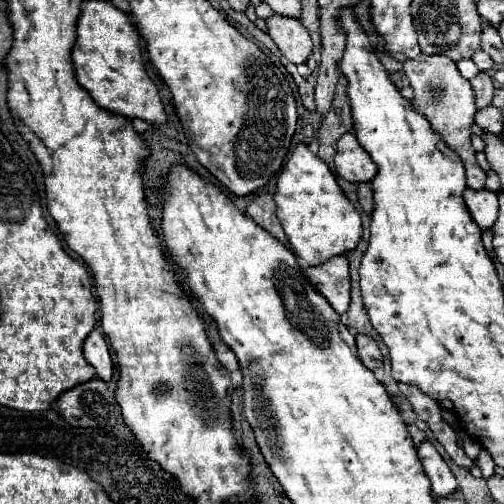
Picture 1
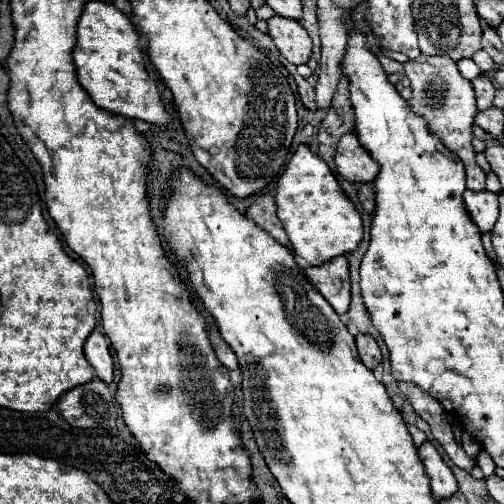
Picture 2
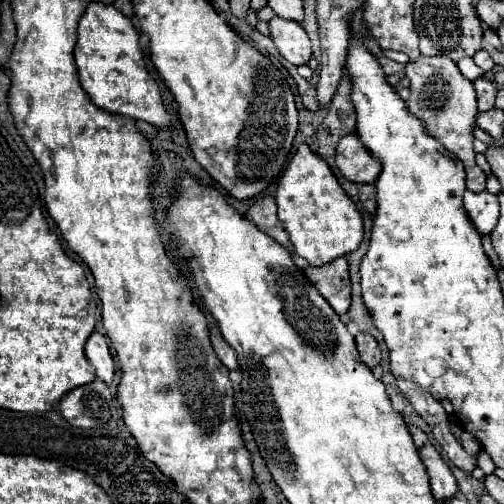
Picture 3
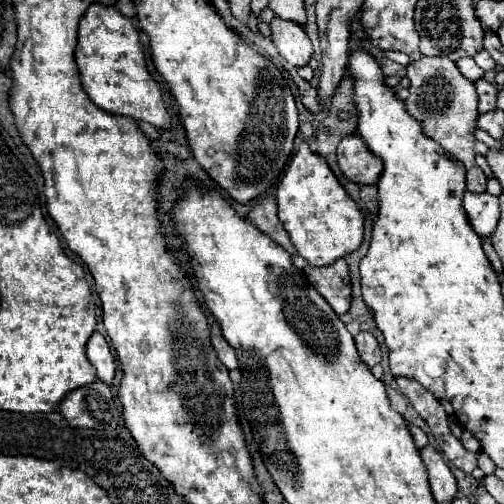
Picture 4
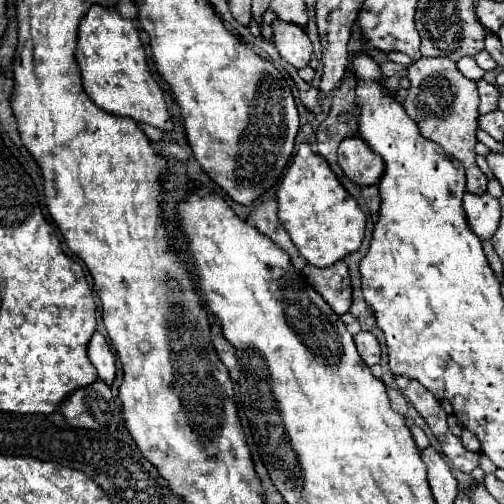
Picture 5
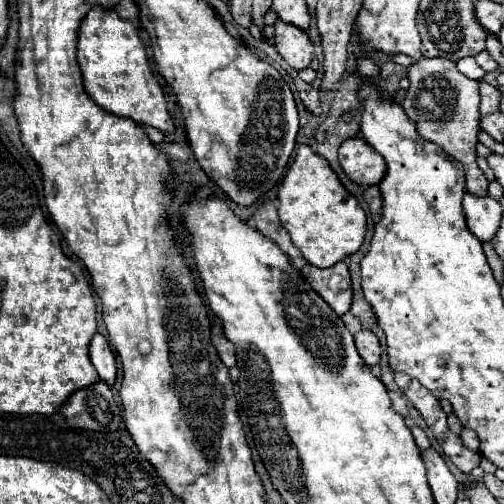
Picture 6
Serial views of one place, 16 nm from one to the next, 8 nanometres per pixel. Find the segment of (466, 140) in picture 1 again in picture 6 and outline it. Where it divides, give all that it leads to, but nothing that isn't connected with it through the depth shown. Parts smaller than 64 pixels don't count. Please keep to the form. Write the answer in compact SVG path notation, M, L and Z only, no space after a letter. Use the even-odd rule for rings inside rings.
M420 58L408 68L410 88L402 102L406 116L426 140L438 144L448 156L458 160L466 172L466 192L474 196L488 194L488 180L476 164L476 144L480 132L480 90L478 80L466 78L448 58Z

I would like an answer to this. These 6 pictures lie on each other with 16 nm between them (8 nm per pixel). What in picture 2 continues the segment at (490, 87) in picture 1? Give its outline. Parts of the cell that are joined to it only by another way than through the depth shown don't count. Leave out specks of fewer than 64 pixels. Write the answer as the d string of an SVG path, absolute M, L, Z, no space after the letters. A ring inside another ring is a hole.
M482 74L478 78L472 80L472 86L476 90L476 100L478 100L478 110L488 110L492 108L494 104L494 94L496 94L496 88L494 88L494 82Z

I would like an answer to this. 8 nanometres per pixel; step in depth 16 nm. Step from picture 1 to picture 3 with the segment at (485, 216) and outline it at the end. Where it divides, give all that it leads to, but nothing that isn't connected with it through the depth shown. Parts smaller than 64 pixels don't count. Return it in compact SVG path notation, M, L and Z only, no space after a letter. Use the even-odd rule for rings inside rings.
M466 190L464 192L464 208L480 236L492 234L492 230L496 228L496 220L500 216L498 196L490 194L490 192L476 194L476 192Z

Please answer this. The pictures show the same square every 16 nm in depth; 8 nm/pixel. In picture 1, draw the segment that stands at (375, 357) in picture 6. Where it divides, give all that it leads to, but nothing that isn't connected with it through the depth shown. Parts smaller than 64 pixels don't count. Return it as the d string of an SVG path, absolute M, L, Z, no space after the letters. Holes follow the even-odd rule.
M358 334L358 336L356 336L356 346L358 346L360 360L362 360L362 364L364 364L368 370L376 370L378 366L382 366L380 348L378 348L378 344L376 344L370 336Z

